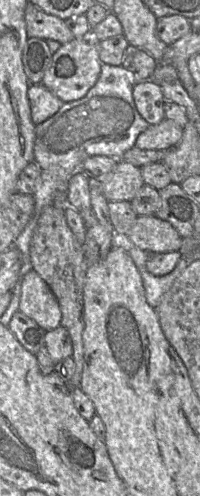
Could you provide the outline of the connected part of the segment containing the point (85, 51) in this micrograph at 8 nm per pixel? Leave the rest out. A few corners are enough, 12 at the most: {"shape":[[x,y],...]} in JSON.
{"shape":[[89,36],[62,44],[41,84],[63,102],[84,97],[102,62]]}

